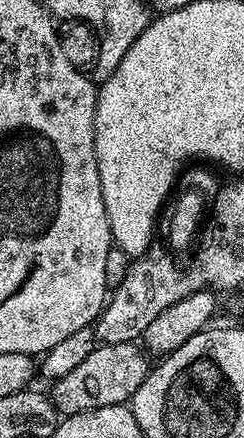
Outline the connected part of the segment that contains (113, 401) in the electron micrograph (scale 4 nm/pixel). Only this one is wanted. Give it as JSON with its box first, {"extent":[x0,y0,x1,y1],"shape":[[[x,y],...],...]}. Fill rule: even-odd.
{"extent":[52,341,152,416],"shape":[[[137,341],[120,344],[98,344],[72,372],[53,383],[52,401],[59,415],[69,416],[92,412],[96,408],[121,406],[134,397],[136,388],[144,384],[150,374],[152,362],[147,351]],[[147,358],[147,359],[146,359]]]}

